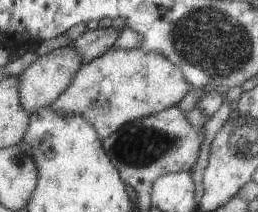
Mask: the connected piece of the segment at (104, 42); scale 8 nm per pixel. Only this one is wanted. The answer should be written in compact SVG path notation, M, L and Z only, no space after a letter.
M91 24L82 35L76 39L71 39L70 46L80 54L84 62L87 62L112 47L118 34L119 31L112 26L99 29Z

